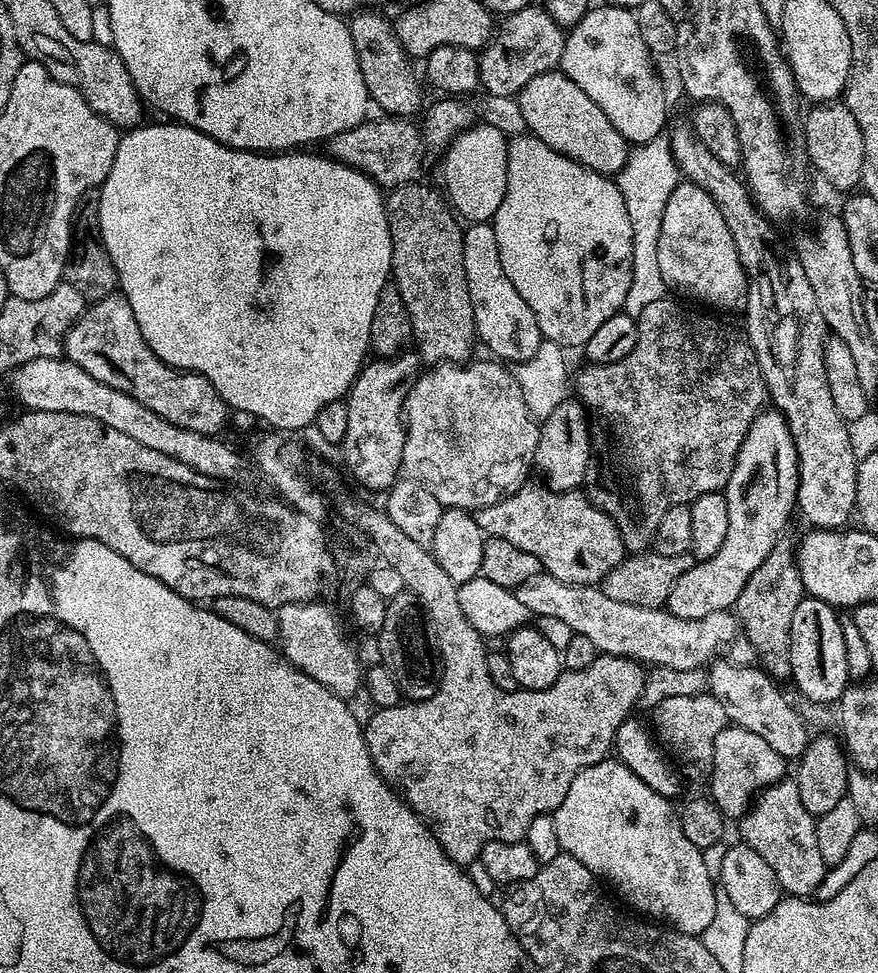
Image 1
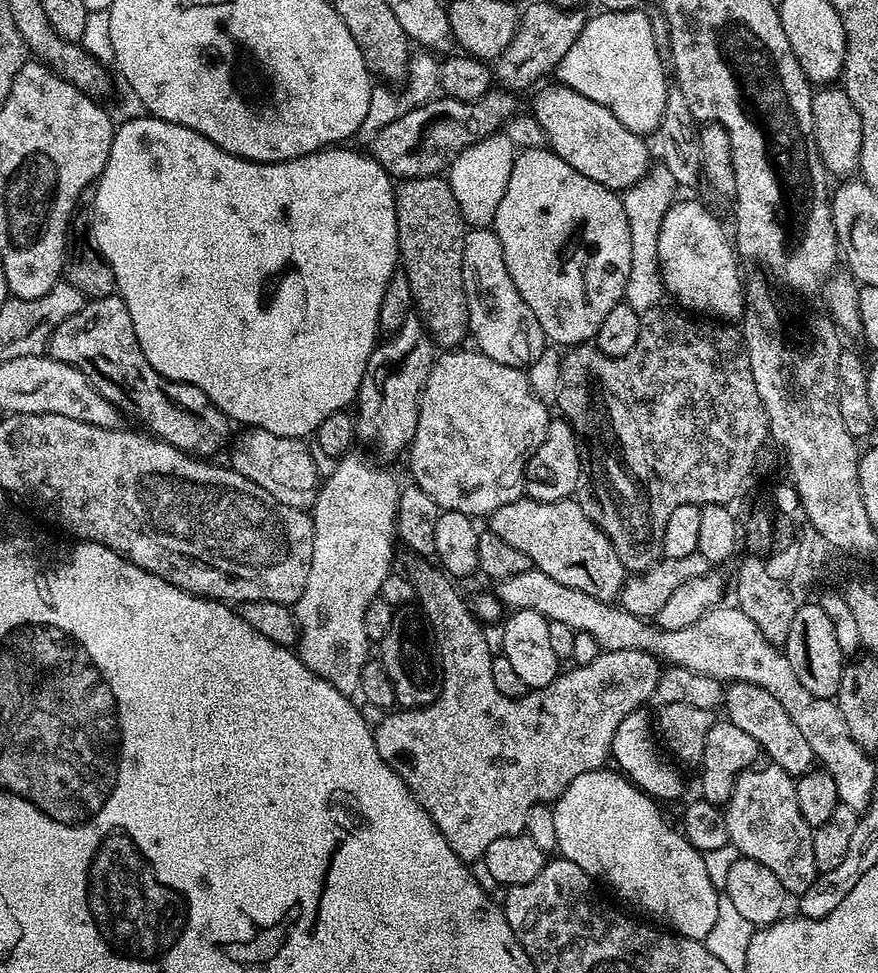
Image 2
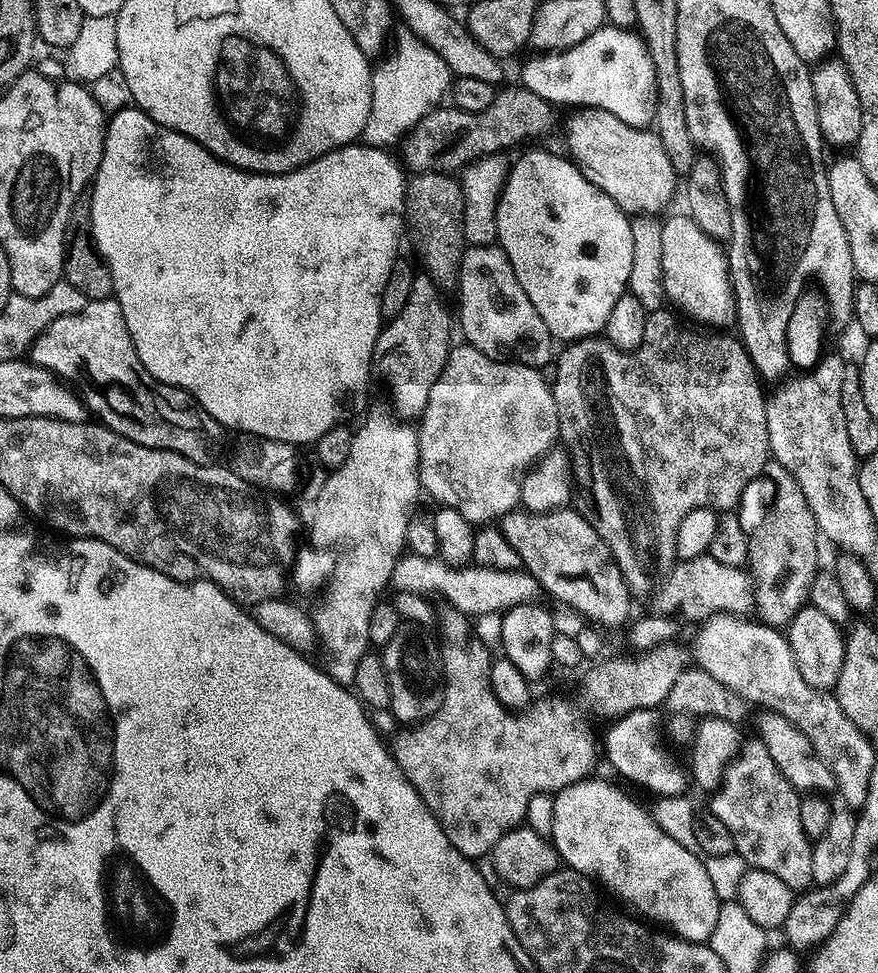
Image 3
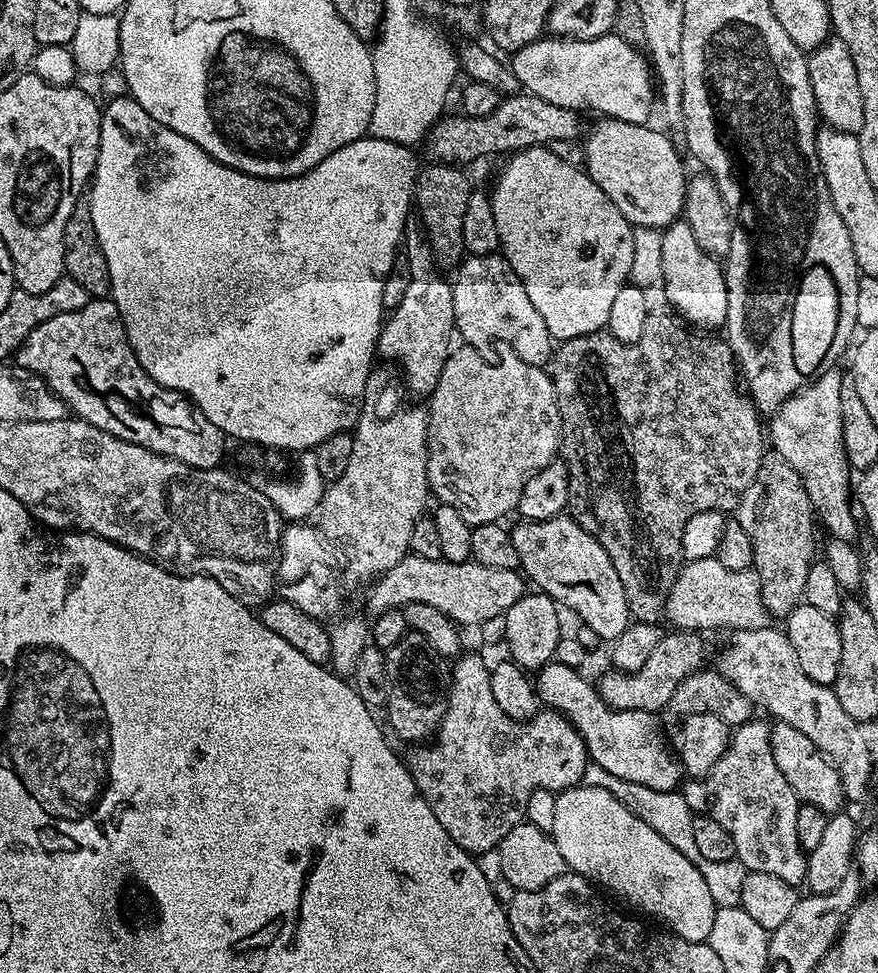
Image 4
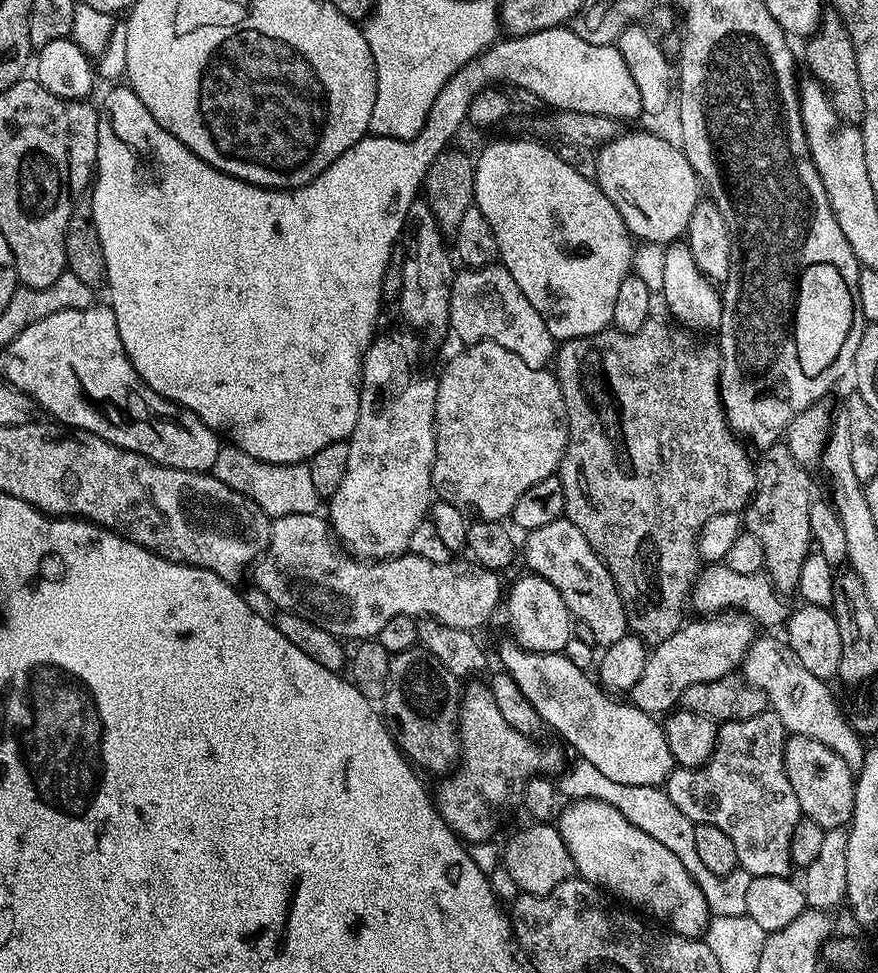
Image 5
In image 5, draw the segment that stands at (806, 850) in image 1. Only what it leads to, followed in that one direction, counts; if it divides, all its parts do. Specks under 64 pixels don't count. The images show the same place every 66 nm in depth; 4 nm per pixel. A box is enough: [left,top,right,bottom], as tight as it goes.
[666,710,802,877]

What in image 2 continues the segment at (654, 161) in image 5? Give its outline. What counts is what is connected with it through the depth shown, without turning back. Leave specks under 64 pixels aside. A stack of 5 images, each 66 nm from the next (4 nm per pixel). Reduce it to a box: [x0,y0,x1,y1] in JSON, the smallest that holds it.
[532,82,650,190]

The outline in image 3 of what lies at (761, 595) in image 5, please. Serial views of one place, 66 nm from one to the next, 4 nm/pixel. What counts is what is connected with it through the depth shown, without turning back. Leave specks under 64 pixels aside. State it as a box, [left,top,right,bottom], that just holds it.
[655,554,754,622]

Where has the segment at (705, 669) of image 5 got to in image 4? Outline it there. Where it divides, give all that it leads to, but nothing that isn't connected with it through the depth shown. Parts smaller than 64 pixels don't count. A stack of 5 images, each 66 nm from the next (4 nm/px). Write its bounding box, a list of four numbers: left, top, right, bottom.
[598,630,705,713]

